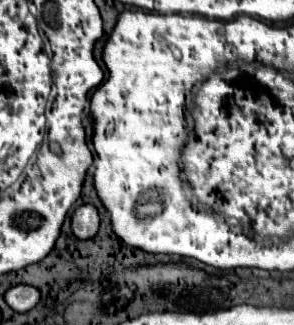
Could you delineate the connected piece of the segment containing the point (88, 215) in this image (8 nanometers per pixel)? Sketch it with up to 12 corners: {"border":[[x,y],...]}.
{"border":[[93,204],[73,212],[71,228],[77,238],[93,238],[101,216]]}

